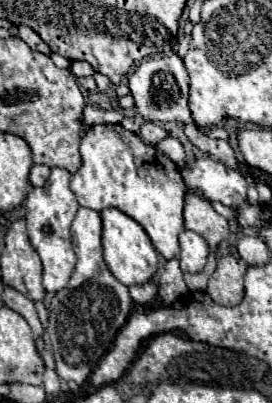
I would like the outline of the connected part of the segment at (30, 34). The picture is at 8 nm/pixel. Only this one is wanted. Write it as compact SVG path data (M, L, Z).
M20 25L18 31L20 31L20 37L22 37L34 51L40 51L40 53L50 55L50 47L42 41L42 37L38 37L38 33L34 33L34 29L30 29L28 25Z

